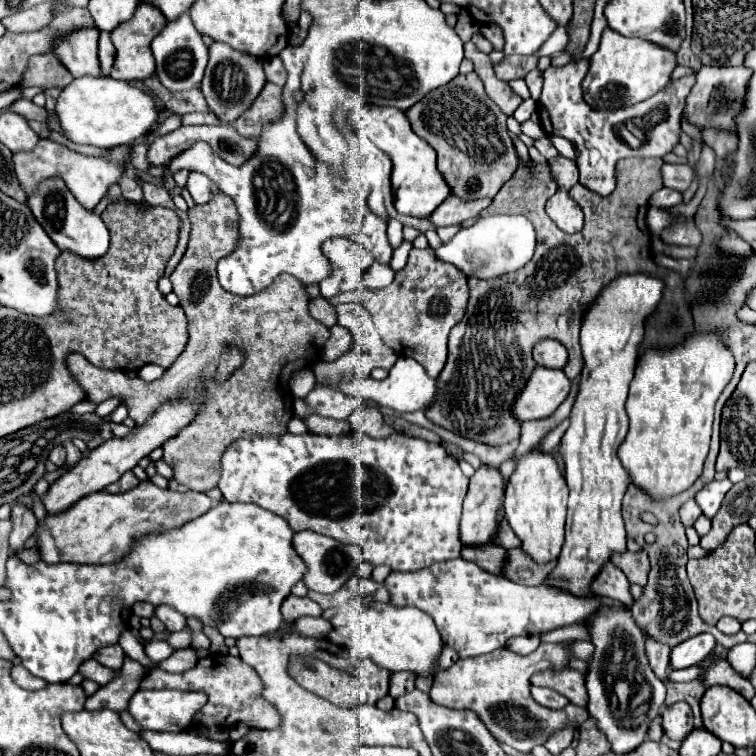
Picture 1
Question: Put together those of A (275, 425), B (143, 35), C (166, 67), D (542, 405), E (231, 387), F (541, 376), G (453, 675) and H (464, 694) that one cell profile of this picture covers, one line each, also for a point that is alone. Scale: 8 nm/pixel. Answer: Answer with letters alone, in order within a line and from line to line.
A E
B
C
D F
G H

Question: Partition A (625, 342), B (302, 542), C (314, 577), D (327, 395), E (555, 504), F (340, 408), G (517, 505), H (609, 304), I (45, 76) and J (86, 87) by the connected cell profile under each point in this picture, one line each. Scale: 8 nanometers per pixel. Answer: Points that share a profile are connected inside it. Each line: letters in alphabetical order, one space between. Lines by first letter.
A H
B C
D F
E G
I
J

